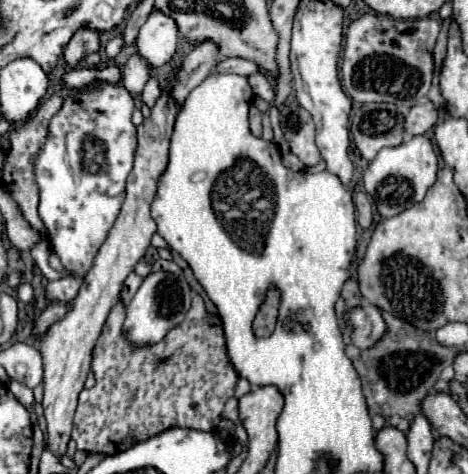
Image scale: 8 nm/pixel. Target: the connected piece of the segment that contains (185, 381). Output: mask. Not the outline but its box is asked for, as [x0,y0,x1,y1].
[71,294,237,454]

